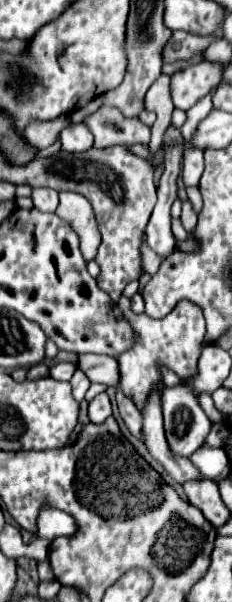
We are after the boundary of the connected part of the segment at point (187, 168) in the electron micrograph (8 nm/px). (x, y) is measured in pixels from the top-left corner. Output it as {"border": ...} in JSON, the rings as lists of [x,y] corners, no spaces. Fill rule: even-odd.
{"border":[[[186,149],[182,161],[182,179],[184,185],[196,185],[204,171],[204,155],[200,149]]]}

